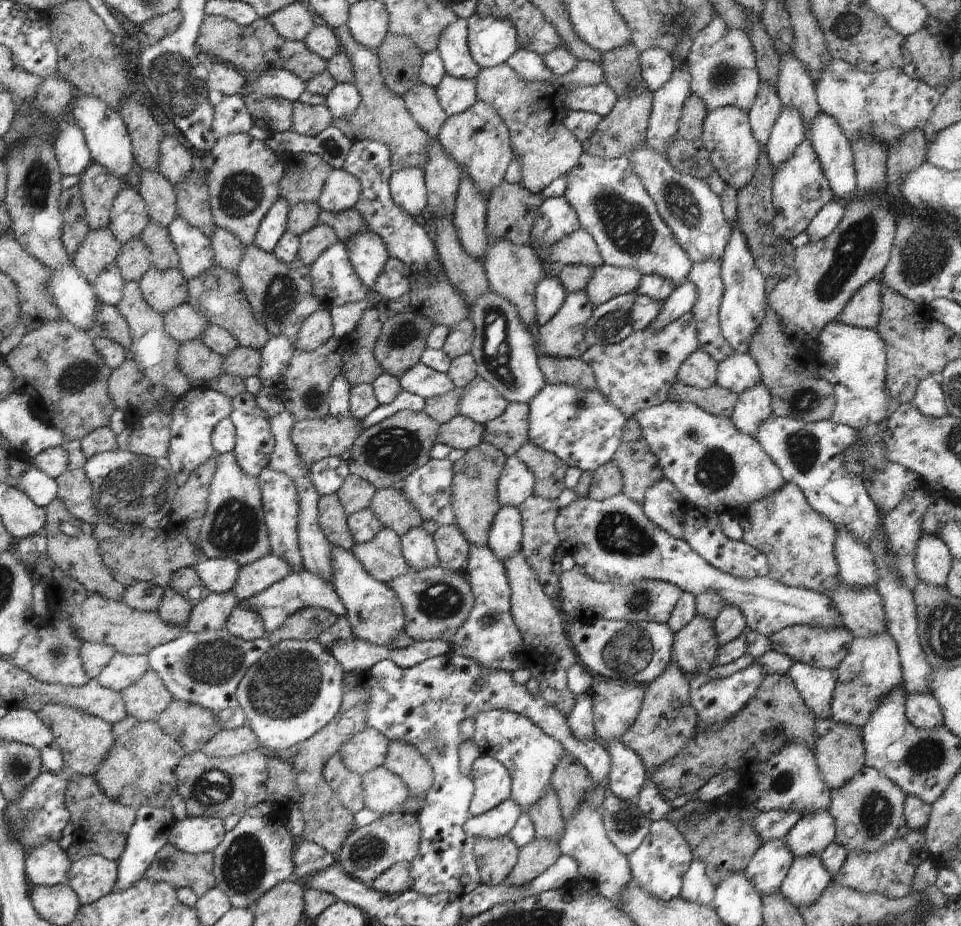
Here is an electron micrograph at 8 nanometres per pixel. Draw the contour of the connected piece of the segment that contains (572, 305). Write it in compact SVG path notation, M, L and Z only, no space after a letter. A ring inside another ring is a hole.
M584 290L567 293L560 310L546 324L538 327L540 352L549 357L579 359L588 348L583 326L594 309Z

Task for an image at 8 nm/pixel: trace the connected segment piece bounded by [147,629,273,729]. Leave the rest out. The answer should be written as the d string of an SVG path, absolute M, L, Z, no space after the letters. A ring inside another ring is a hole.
M220 629L203 633L184 632L177 639L154 647L147 657L149 668L160 675L173 700L200 705L212 711L222 729L237 729L247 724L246 715L236 700L237 686L247 670L272 647L268 638L245 641Z

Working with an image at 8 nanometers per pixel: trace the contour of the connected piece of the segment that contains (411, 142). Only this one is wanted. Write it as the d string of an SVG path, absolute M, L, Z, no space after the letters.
M342 25L334 31L339 42L342 42L342 46L344 46L345 54L352 61L355 74L353 83L360 91L361 104L347 120L333 119L331 126L338 127L353 143L368 139L386 145L391 154L391 171L393 173L412 167L424 170L431 136L416 124L405 107L402 97L396 96L384 84L379 67L379 54L356 42L347 25Z

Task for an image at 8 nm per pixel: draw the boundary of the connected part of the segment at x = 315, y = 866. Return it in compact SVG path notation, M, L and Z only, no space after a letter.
M297 840L292 853L294 863L293 873L298 882L326 868L330 868L336 862L336 856L312 841Z

